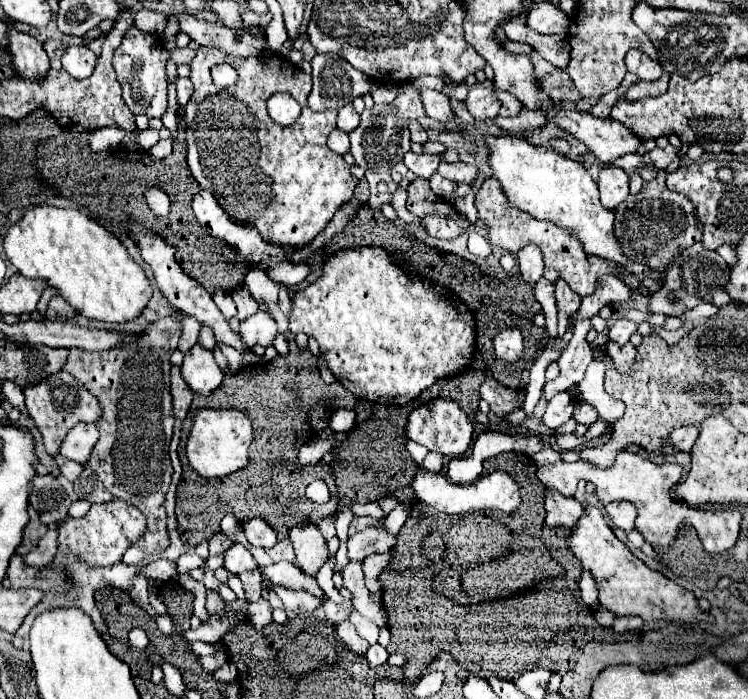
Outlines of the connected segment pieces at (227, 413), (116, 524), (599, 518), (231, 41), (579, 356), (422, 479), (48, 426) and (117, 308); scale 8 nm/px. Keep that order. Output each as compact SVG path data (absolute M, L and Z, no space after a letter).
M201 410L195 416L187 440L187 458L191 466L205 478L233 474L249 462L247 450L253 440L251 432L251 420L239 410Z
M115 498L105 504L93 504L83 518L65 520L59 528L59 550L65 554L69 552L79 554L91 566L117 564L121 562L129 544L145 534L145 528L147 528L145 516L133 504Z
M585 506L583 516L577 520L575 528L567 536L567 548L581 562L581 566L589 570L591 576L595 578L599 590L599 604L609 612L613 612L615 616L639 616L645 622L655 620L671 620L683 624L715 622L715 618L709 612L703 612L699 608L693 592L681 588L673 580L651 570L639 558L635 558L629 552L629 548L621 540L617 540L617 536L611 532L599 508Z
M181 14L181 32L189 34L199 46L213 46L233 56L259 56L259 52L269 52L267 40L245 30L229 28L223 24L211 24L207 20Z
M589 318L577 320L575 334L573 334L571 342L565 346L565 350L559 358L561 374L559 374L557 380L545 384L545 394L549 394L549 398L553 398L555 392L569 390L583 380L585 370L587 370L589 362L593 360L593 350L589 346L589 342L585 340L589 330L591 330L591 320Z
M419 470L413 478L413 490L421 502L425 502L427 506L433 506L439 512L449 514L449 516L465 516L465 514L471 514L477 510L501 510L505 514L513 514L517 510L517 506L521 504L519 486L507 472L499 472L499 470L483 476L470 485L451 484L441 474Z
M65 370L49 376L47 380L39 382L35 386L27 386L23 390L23 394L25 394L27 412L33 418L35 428L41 432L43 446L45 446L47 454L51 454L51 456L59 454L59 444L63 442L65 434L75 424L79 424L79 422L97 422L101 418L99 400L85 386L81 386L75 378L71 378L71 374L65 372Z
M37 206L35 210L27 212L5 236L3 240L7 260L17 266L17 270L25 278L45 280L49 288L55 288L61 298L65 298L73 310L89 320L101 320L109 324L125 324L141 316L145 310L153 288L139 264L127 254L127 248L113 236L107 228L91 220L87 214L79 210L61 210L61 208L47 208Z

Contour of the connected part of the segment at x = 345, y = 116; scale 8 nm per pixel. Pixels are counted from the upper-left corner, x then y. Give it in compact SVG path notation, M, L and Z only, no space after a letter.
M345 104L341 110L339 110L339 116L337 116L337 130L343 130L343 132L351 132L359 126L361 118L359 114L353 110L351 104Z

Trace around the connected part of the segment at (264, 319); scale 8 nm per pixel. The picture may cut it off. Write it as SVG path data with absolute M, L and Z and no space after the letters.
M259 310L257 314L253 314L245 322L241 322L241 340L247 346L261 344L263 348L267 348L273 344L277 334L279 334L279 330L277 330L275 320L263 310Z

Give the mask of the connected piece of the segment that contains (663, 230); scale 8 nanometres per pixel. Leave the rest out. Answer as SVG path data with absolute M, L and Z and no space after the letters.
M663 172L663 180L659 184L645 182L639 194L629 194L625 202L615 210L615 236L625 248L627 256L635 260L643 260L647 266L663 272L671 256L679 250L701 240L703 230L699 230L699 220L695 216L695 206L683 194L675 194L665 186L667 172Z

